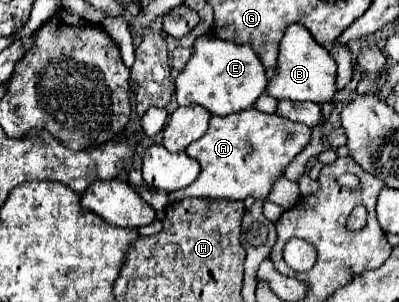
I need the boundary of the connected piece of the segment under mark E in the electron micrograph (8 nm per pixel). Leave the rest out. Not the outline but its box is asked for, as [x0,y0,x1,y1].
[175,38,269,116]

